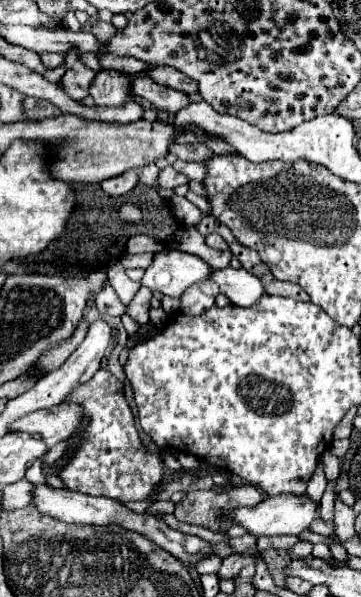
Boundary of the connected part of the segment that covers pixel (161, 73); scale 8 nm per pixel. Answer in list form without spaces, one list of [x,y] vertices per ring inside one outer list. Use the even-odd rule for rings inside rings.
[[[152,67],[152,69],[144,71],[144,75],[160,85],[172,87],[172,89],[188,93],[188,95],[196,95],[196,85],[192,85],[192,81],[188,81],[188,77],[184,77],[184,73],[180,73],[172,67]]]

